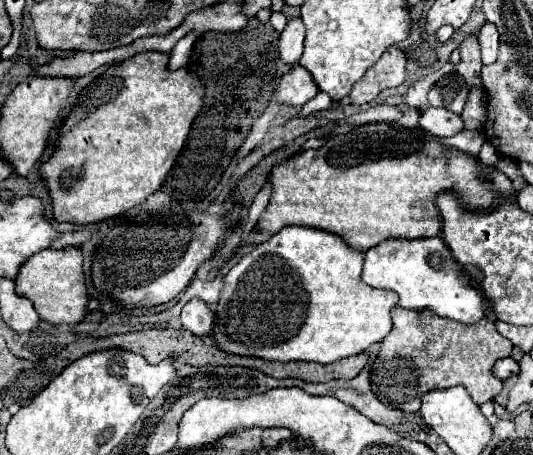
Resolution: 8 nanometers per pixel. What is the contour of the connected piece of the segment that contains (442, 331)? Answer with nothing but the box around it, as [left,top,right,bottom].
[370,307,514,413]

